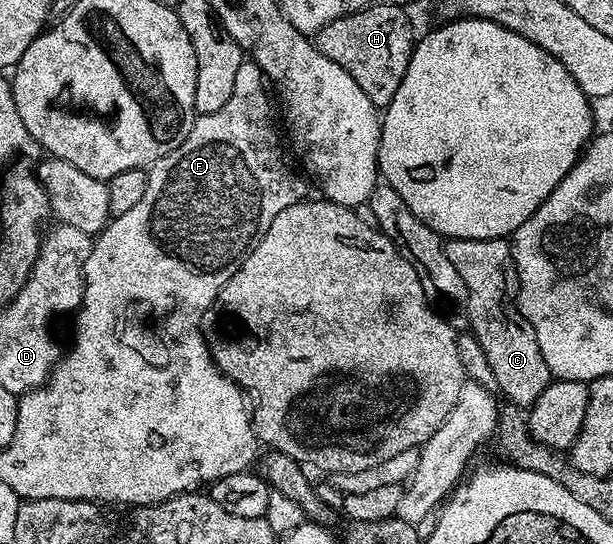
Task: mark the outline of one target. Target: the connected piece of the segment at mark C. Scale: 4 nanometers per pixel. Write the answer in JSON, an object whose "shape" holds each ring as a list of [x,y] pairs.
{"shape":[[[456,238],[455,240],[447,239],[445,245],[448,262],[452,262],[452,266],[456,266],[460,278],[464,278],[464,286],[468,290],[468,298],[464,305],[464,311],[470,315],[468,328],[480,342],[480,346],[484,350],[484,358],[488,358],[488,366],[492,366],[497,391],[499,393],[502,391],[509,403],[516,404],[523,410],[529,409],[530,405],[536,402],[536,398],[540,398],[540,394],[544,394],[552,377],[548,370],[548,362],[544,362],[544,358],[540,354],[540,342],[536,342],[536,330],[532,330],[532,322],[528,322],[525,318],[514,320],[518,298],[518,271],[511,241],[506,238],[497,240]]]}

